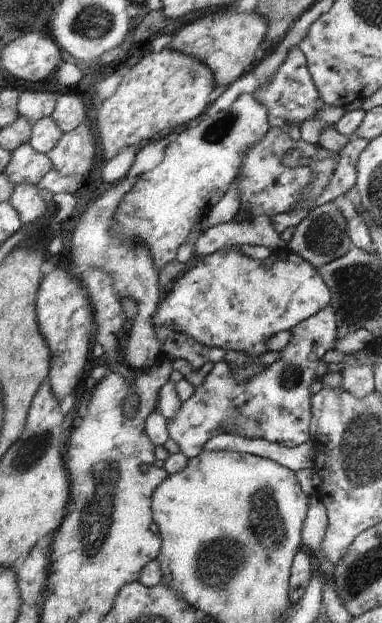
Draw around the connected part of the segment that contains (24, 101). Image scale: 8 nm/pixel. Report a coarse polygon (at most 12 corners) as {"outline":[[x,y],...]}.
{"outline":[[26,90],[17,114],[32,125],[50,118],[56,93]]}

